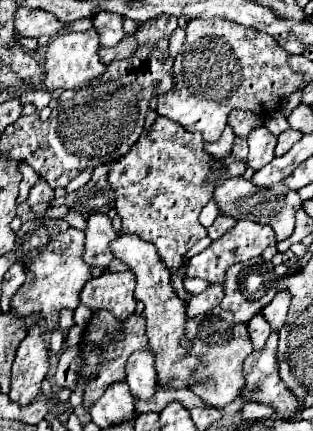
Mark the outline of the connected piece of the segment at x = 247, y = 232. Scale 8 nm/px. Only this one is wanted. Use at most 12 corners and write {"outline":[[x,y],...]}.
{"outline":[[240,220],[188,260],[186,276],[222,284],[234,262],[276,244],[272,226]]}

